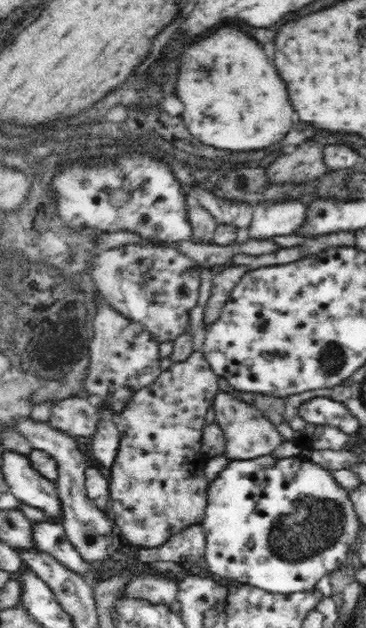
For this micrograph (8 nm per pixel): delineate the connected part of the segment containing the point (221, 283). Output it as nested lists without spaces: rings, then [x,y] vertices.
[[[229,263],[213,272],[213,287],[202,314],[202,323],[208,328],[220,316],[223,304],[228,300],[230,291],[247,269]]]

